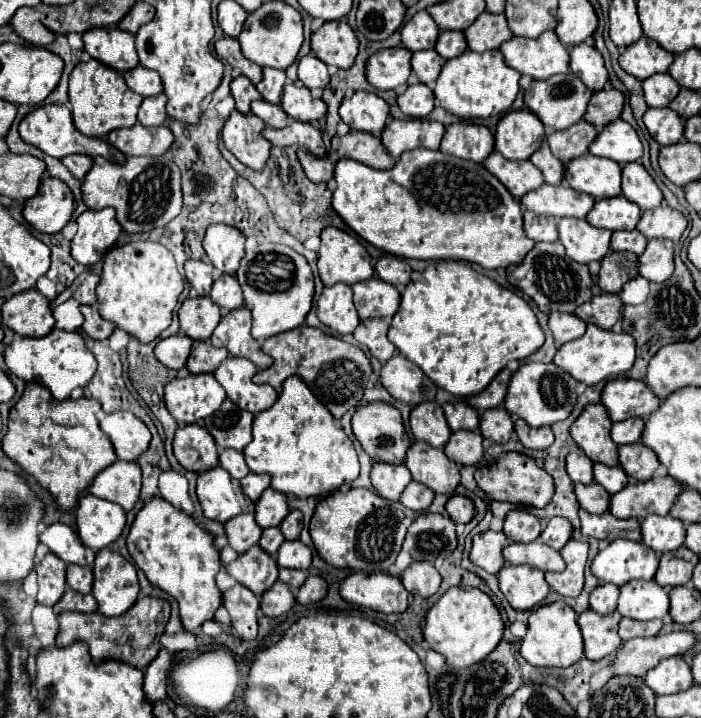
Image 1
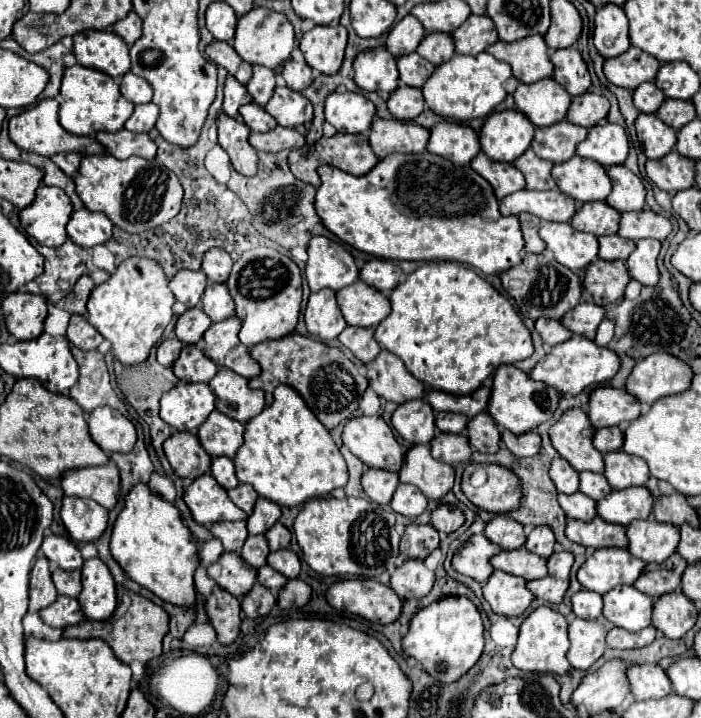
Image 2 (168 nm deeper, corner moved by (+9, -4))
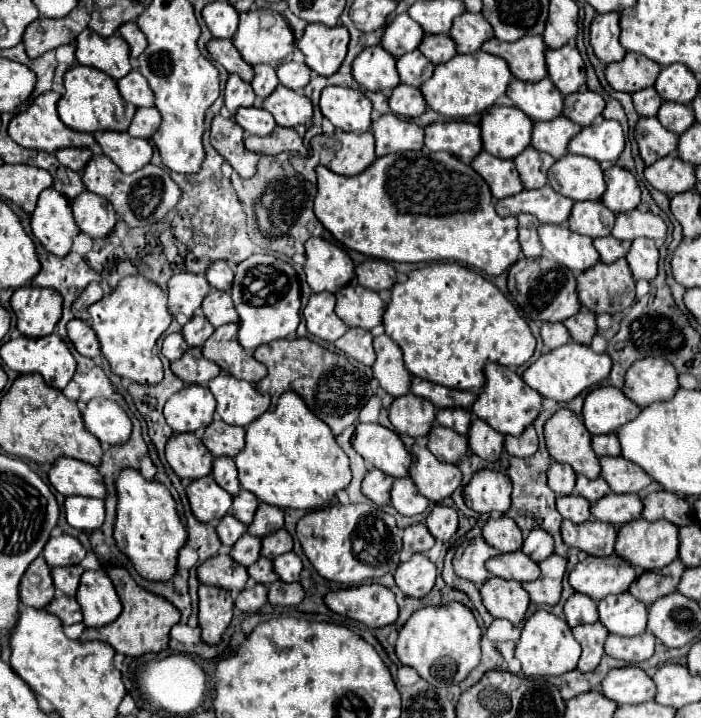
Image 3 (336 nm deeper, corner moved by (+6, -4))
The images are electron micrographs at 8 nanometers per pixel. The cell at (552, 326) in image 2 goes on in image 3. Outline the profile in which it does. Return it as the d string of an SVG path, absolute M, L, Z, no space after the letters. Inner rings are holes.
M543 322L543 324L541 324L541 338L543 338L543 344L545 344L549 350L553 350L553 348L557 348L557 346L561 346L561 344L565 344L565 342L571 340L569 330L565 330L565 326L559 324L559 322L557 322L557 324Z

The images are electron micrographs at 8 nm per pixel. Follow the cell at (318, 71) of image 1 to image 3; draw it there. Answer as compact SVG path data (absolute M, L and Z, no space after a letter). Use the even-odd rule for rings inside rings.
M298 48L293 51L293 54L291 61L277 66L277 76L283 86L289 86L291 90L301 92L311 78L311 68L305 63L305 56Z

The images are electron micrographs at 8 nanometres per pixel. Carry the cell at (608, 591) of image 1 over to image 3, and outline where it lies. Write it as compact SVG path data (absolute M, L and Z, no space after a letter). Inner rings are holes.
M575 592L567 602L565 602L565 620L569 626L585 624L585 622L597 622L597 602L589 598L587 594Z

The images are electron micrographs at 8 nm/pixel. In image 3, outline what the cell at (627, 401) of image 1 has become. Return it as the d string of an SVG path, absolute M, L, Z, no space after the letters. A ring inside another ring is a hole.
M599 386L587 394L581 416L589 434L597 436L617 432L639 412L641 408L629 400L623 390L613 386Z

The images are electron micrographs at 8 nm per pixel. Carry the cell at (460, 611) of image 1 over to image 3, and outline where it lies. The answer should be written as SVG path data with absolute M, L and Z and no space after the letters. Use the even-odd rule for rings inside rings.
M465 604L425 606L413 612L401 628L395 652L401 664L415 668L433 686L459 684L481 660L481 628Z

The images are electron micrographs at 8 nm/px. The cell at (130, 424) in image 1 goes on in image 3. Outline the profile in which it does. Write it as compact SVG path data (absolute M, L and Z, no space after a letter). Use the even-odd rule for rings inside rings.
M95 398L87 402L83 410L85 428L101 442L101 444L125 444L131 438L133 424L129 416L123 412L119 404L105 398Z

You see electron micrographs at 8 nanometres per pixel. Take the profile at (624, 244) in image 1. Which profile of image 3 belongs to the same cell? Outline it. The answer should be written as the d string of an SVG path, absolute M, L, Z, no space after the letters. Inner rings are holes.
M605 236L605 238L595 238L593 240L593 246L597 248L599 256L601 256L601 262L615 262L623 256L627 256L629 248L631 248L631 242L629 240L617 240L613 236Z

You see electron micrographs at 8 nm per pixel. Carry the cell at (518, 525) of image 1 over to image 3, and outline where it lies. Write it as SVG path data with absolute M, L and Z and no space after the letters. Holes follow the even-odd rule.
M509 516L489 518L483 528L483 538L499 552L515 552L523 544L523 534Z

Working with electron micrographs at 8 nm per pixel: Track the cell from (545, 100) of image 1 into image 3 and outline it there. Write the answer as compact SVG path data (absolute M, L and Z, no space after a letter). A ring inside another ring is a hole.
M543 78L541 82L511 80L507 96L535 122L553 120L563 112L563 96L549 78Z

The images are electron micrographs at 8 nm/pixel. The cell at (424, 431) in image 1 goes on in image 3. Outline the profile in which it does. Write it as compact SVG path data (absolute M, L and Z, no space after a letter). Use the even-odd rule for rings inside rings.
M409 392L393 400L389 420L399 434L409 434L413 438L427 436L435 422L435 406Z

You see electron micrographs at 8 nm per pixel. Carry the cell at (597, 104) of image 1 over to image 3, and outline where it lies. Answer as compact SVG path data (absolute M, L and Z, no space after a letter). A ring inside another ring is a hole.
M575 92L565 98L563 116L577 122L579 126L591 126L597 116L605 110L605 100L597 92Z

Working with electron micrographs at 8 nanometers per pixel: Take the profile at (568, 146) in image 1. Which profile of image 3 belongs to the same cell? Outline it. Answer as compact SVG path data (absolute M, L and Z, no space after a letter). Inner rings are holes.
M561 116L553 122L537 122L531 136L531 146L551 154L553 158L563 158L567 154L567 146L573 136L581 132L581 126Z

